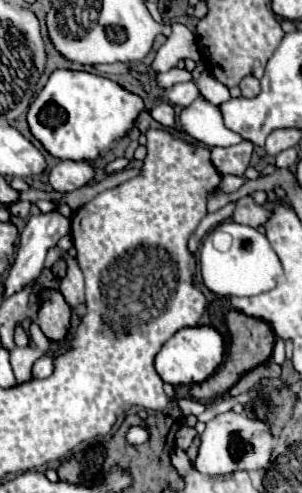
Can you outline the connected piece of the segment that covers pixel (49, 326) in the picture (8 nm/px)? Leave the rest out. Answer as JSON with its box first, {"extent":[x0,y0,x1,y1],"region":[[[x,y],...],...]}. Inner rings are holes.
{"extent":[38,290,72,342],"region":[[[44,290],[40,294],[42,298],[42,308],[38,312],[38,326],[42,328],[44,336],[52,342],[64,342],[70,330],[72,314],[70,306],[62,298],[60,292],[56,290]]]}

